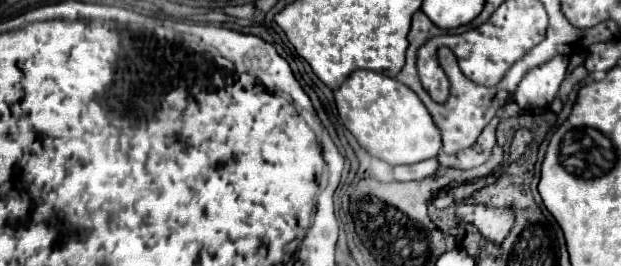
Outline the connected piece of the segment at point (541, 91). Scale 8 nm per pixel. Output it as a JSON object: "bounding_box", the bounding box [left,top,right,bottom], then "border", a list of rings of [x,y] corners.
{"bounding_box":[513,56,569,110],"border":[[[555,56],[543,66],[531,68],[523,76],[523,80],[519,82],[513,94],[513,100],[519,104],[519,108],[531,110],[551,104],[565,78],[567,64],[569,64],[567,56]]]}

